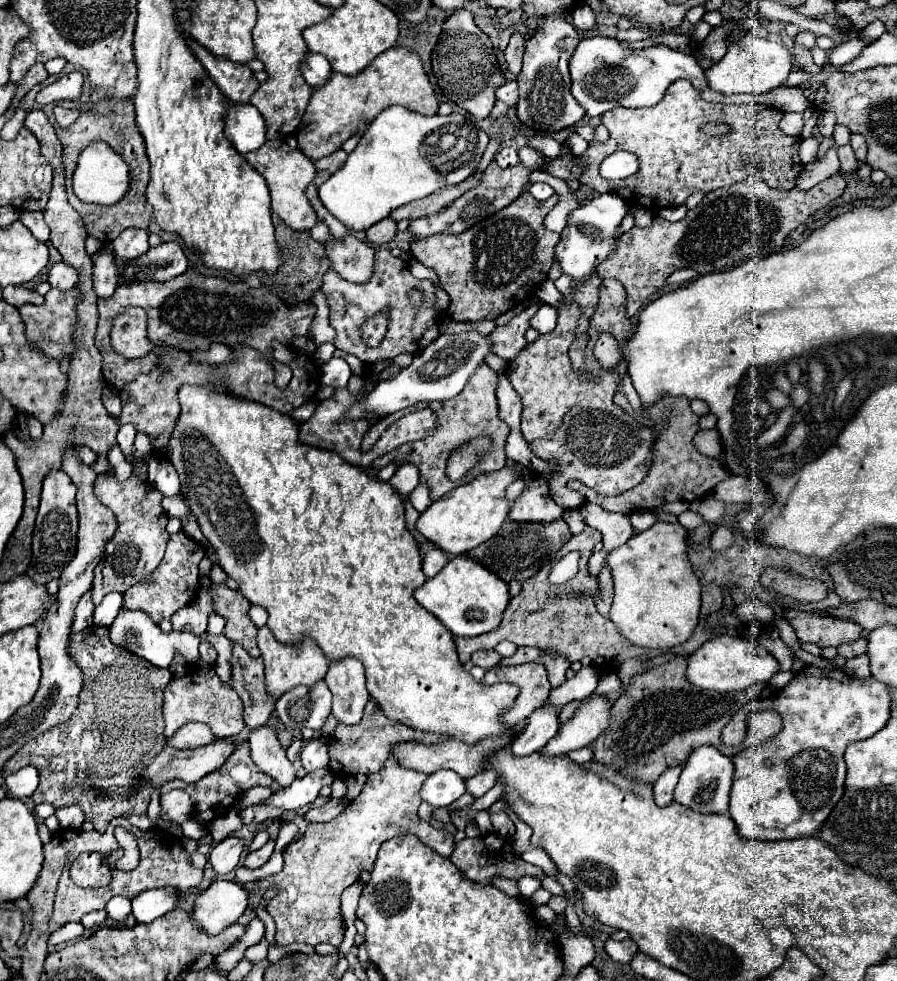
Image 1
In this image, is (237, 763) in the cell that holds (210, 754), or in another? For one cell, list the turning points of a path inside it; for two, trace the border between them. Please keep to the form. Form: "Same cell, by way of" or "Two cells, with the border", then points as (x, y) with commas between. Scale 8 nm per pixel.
Two cells, with the border (164, 783), (173, 779), (180, 779), (182, 782), (190, 784), (196, 783), (201, 777), (219, 769), (233, 752), (234, 745)

